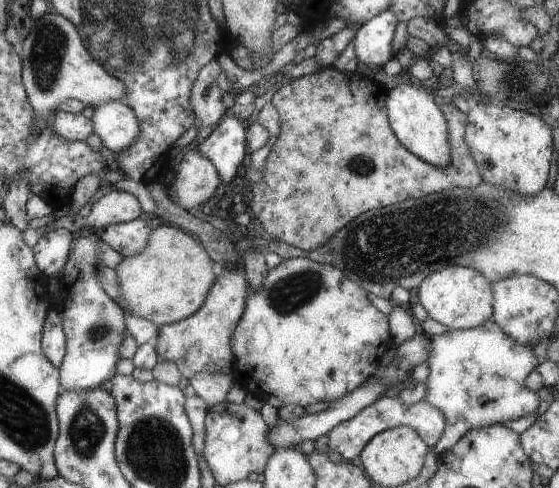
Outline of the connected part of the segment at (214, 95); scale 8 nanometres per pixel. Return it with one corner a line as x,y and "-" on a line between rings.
219,53
205,62
196,73
194,82
189,90
189,103
194,111
197,125
212,126
228,113
229,110
222,103
222,86
216,83
217,76
222,74
218,65

